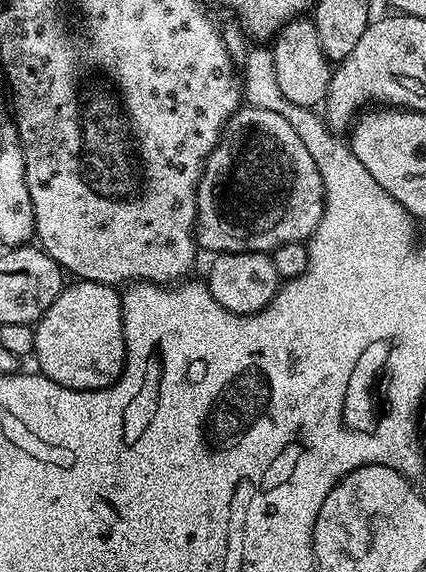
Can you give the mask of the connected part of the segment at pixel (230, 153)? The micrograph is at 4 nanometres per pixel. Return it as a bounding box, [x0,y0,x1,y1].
[195,106,323,254]

